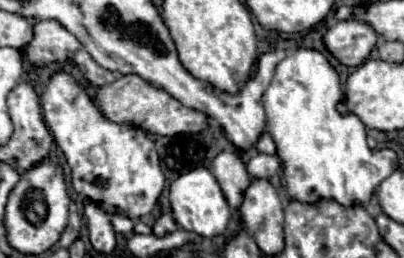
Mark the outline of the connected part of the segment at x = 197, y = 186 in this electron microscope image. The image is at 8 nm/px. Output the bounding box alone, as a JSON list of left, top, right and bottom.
[168,168,232,238]

